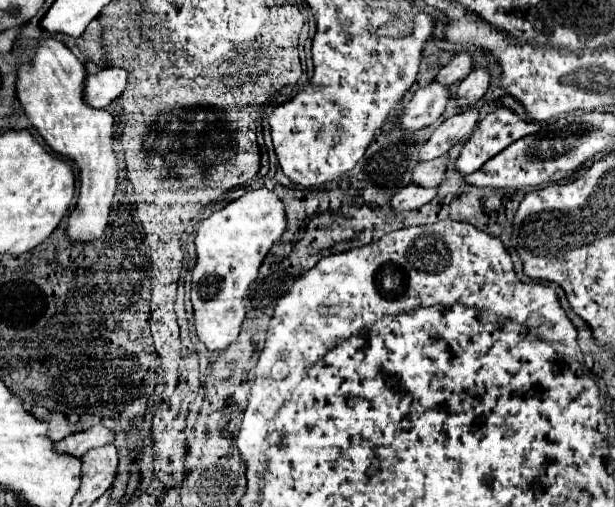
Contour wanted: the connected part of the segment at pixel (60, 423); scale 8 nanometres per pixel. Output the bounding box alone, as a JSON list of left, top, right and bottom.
[35,410,81,440]

